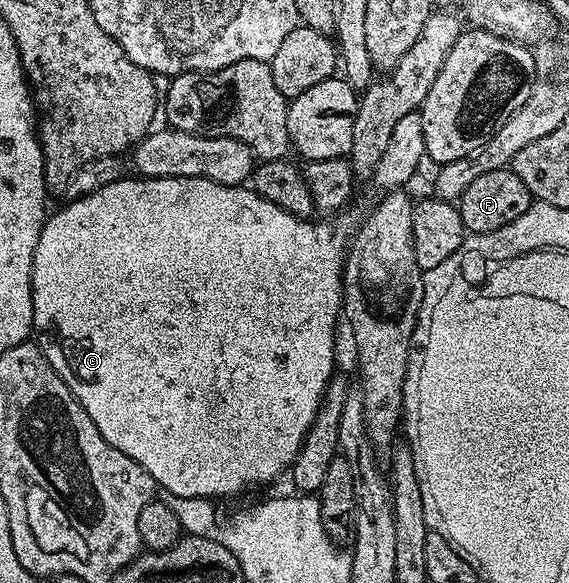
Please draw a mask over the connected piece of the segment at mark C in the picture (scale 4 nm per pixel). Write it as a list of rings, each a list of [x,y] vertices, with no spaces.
[[[124,176],[124,177],[122,177],[122,178],[120,178],[120,179],[119,179],[119,181],[117,181],[117,182],[114,182],[114,183],[113,183],[113,184],[109,184],[109,185],[108,185],[108,186],[106,186],[106,187],[105,187],[105,188],[101,188],[101,189],[100,189],[100,190],[98,190],[98,191],[97,191],[97,192],[93,192],[93,193],[92,193],[92,194],[87,194],[87,195],[85,195],[85,197],[83,197],[83,198],[77,198],[77,199],[74,199],[74,200],[71,200],[71,201],[68,201],[68,202],[67,202],[67,203],[66,203],[66,204],[63,204],[63,205],[67,205],[67,206],[63,206],[63,207],[61,207],[61,208],[60,208],[60,210],[59,210],[59,211],[57,211],[57,212],[56,212],[56,214],[55,214],[55,211],[54,211],[54,213],[52,213],[52,214],[51,214],[51,215],[50,215],[50,217],[48,217],[48,219],[47,219],[47,221],[46,221],[46,222],[44,222],[44,224],[43,224],[43,227],[42,227],[42,228],[41,228],[41,236],[40,236],[40,237],[39,237],[39,239],[38,239],[38,240],[37,240],[37,248],[36,248],[36,249],[35,249],[35,251],[34,251],[34,252],[33,252],[33,272],[32,272],[32,273],[31,273],[31,325],[32,325],[32,327],[34,327],[34,329],[35,329],[35,330],[36,330],[36,331],[38,331],[38,333],[39,333],[39,330],[40,330],[40,332],[41,332],[41,333],[43,333],[43,342],[44,342],[44,343],[43,343],[43,342],[42,342],[42,345],[43,345],[43,346],[44,346],[44,347],[45,347],[45,350],[46,350],[46,355],[47,355],[47,359],[48,359],[48,360],[49,360],[49,364],[50,364],[50,365],[51,365],[51,367],[53,367],[53,368],[54,368],[54,369],[55,369],[55,371],[56,371],[56,372],[57,372],[57,376],[61,376],[61,380],[65,380],[65,384],[66,384],[66,385],[67,385],[67,387],[68,387],[68,388],[70,388],[70,390],[71,390],[71,391],[72,391],[72,392],[73,392],[73,396],[74,396],[74,397],[75,397],[75,399],[77,399],[77,401],[78,401],[78,402],[80,402],[80,404],[81,404],[81,405],[83,405],[83,407],[84,407],[84,408],[85,408],[85,412],[89,412],[89,416],[90,416],[90,417],[91,417],[91,419],[92,419],[92,420],[93,420],[93,424],[97,424],[97,432],[101,432],[101,436],[105,436],[105,440],[109,440],[109,444],[113,444],[113,448],[117,448],[117,452],[125,452],[125,456],[129,456],[129,460],[133,460],[133,461],[134,461],[134,462],[136,462],[136,463],[137,463],[137,464],[141,464],[141,468],[145,468],[145,472],[149,472],[149,476],[150,476],[150,477],[151,477],[151,478],[152,478],[152,480],[153,480],[153,481],[154,481],[154,482],[155,482],[155,484],[156,484],[156,487],[158,487],[158,489],[159,489],[159,490],[160,490],[160,491],[163,491],[163,492],[166,492],[166,493],[169,493],[169,494],[172,494],[172,495],[173,495],[173,496],[181,496],[181,497],[182,497],[182,498],[209,498],[209,499],[212,499],[212,500],[220,500],[220,499],[219,499],[219,498],[227,498],[227,497],[229,497],[229,496],[230,496],[230,494],[239,494],[239,493],[241,493],[241,492],[242,492],[242,490],[247,490],[247,489],[249,489],[249,488],[250,488],[250,486],[263,486],[263,485],[265,485],[265,484],[266,484],[266,482],[271,482],[271,481],[273,481],[273,480],[274,480],[274,478],[279,478],[279,477],[281,477],[281,476],[282,476],[282,474],[283,474],[283,477],[284,477],[284,475],[286,475],[286,474],[287,474],[287,473],[288,473],[288,471],[290,471],[290,468],[291,468],[291,463],[292,463],[292,462],[294,462],[294,461],[295,461],[295,457],[296,457],[296,456],[298,456],[298,455],[299,455],[299,450],[300,450],[300,449],[301,449],[301,447],[302,447],[302,446],[303,446],[303,441],[305,441],[305,440],[306,440],[306,439],[307,439],[307,433],[308,433],[308,432],[309,432],[309,428],[310,428],[310,427],[311,427],[311,425],[312,425],[312,424],[313,424],[313,420],[314,420],[314,419],[315,419],[315,417],[316,417],[316,416],[317,416],[317,412],[318,412],[318,411],[319,411],[319,407],[320,407],[320,406],[322,406],[322,404],[323,404],[323,398],[324,398],[324,396],[325,396],[325,395],[327,395],[327,386],[328,386],[328,385],[329,385],[329,383],[330,383],[330,382],[331,382],[331,380],[332,380],[332,377],[333,377],[333,375],[334,375],[334,374],[335,374],[335,373],[336,373],[336,370],[335,370],[335,325],[337,325],[337,324],[338,324],[338,322],[339,322],[339,318],[340,318],[340,322],[341,322],[341,307],[342,307],[342,304],[343,304],[343,264],[344,264],[344,261],[345,261],[345,238],[344,238],[344,242],[343,242],[343,238],[342,238],[342,236],[341,236],[341,235],[339,235],[339,234],[338,234],[338,232],[337,232],[337,231],[335,231],[335,230],[334,230],[334,228],[333,228],[333,227],[331,227],[331,226],[330,226],[330,224],[329,224],[329,223],[327,223],[327,222],[323,222],[323,223],[321,223],[321,224],[320,224],[320,226],[319,226],[319,227],[315,227],[315,226],[314,226],[314,224],[313,224],[313,223],[314,223],[314,221],[311,221],[311,220],[304,220],[304,219],[302,219],[302,218],[298,218],[298,217],[297,217],[297,216],[293,216],[293,215],[292,215],[292,214],[290,214],[290,213],[289,213],[289,212],[285,212],[285,208],[277,208],[277,204],[273,204],[273,203],[272,203],[272,202],[270,202],[270,201],[269,201],[269,200],[265,200],[265,199],[264,199],[264,198],[263,198],[263,197],[261,197],[261,196],[260,196],[260,195],[259,195],[259,194],[256,194],[256,193],[255,193],[255,191],[254,191],[254,190],[252,190],[252,189],[250,189],[250,188],[244,188],[244,187],[243,187],[243,186],[226,186],[226,185],[225,185],[225,184],[217,184],[217,183],[216,183],[216,182],[214,182],[214,181],[213,181],[213,180],[209,180],[209,179],[208,179],[208,178],[144,178],[144,177],[142,177],[142,176],[134,176],[134,177],[135,177],[135,178],[130,178],[130,176]]]

